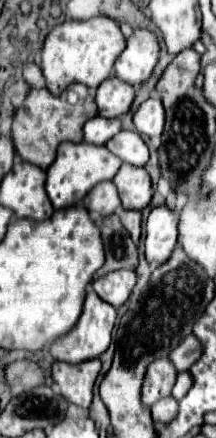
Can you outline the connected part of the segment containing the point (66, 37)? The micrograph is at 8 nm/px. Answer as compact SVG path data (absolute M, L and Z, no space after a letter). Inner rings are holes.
M96 16L90 20L66 20L48 34L42 48L42 72L46 78L46 88L52 94L62 94L62 90L66 90L70 84L80 82L94 90L112 74L114 60L124 50L124 42L126 38L118 24L108 16Z

